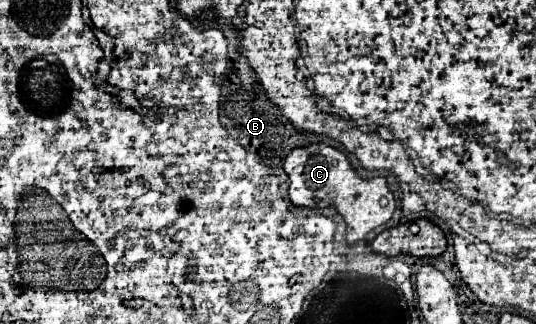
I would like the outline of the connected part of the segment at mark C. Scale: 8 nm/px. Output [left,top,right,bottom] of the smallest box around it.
[285,144,395,244]

